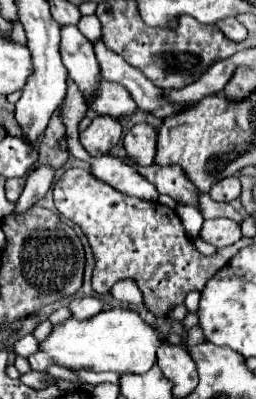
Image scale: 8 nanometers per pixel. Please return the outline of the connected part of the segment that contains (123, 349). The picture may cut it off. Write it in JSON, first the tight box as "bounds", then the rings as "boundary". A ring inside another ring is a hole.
{"bounds":[28,308,164,374],"boundary":[[[110,308],[110,310],[100,312],[98,316],[92,316],[90,320],[68,318],[62,324],[52,326],[52,332],[48,334],[48,338],[38,344],[38,352],[34,352],[28,360],[32,362],[32,370],[38,370],[38,372],[46,372],[48,366],[62,366],[70,370],[90,370],[90,372],[110,372],[112,370],[120,374],[126,374],[126,372],[144,374],[156,362],[156,348],[160,344],[164,344],[164,336],[156,328],[146,324],[136,312],[124,310],[124,308]]]}

